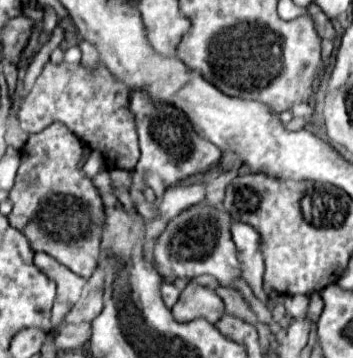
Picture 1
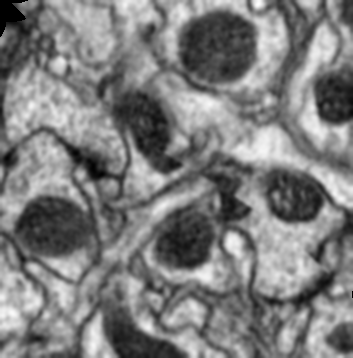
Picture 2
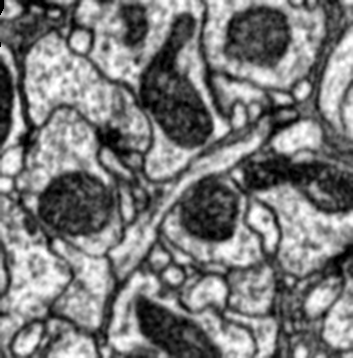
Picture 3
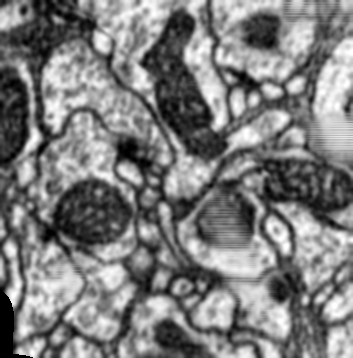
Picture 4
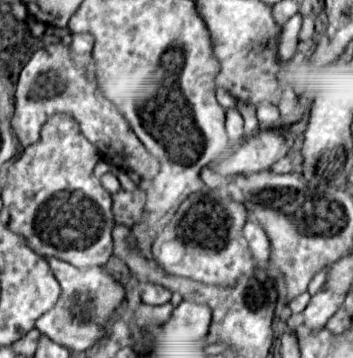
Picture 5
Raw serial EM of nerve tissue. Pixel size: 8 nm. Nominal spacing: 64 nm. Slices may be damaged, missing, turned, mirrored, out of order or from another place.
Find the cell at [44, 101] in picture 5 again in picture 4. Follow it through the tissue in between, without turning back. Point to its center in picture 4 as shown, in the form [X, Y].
[73, 79]

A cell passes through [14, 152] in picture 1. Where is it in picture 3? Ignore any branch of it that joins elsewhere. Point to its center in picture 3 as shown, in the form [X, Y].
[12, 164]

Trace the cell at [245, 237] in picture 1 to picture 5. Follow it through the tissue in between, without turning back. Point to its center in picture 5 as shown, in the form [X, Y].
[257, 237]

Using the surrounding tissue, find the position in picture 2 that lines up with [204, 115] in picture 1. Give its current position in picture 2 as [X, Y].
[175, 106]

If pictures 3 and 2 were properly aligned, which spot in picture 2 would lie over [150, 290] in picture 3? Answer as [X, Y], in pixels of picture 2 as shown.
[127, 314]

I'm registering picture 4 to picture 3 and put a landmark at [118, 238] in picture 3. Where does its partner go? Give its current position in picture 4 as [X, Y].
[130, 247]

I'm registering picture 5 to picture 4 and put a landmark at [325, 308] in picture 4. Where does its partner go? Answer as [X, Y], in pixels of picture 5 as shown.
[300, 319]

